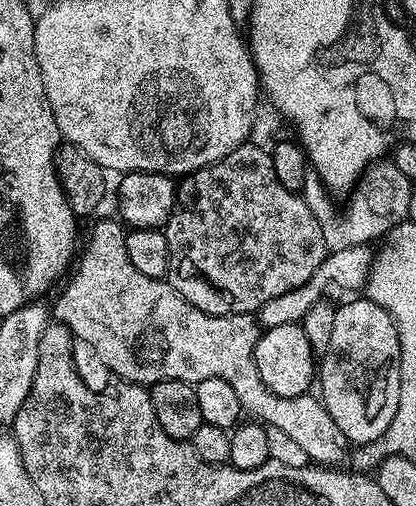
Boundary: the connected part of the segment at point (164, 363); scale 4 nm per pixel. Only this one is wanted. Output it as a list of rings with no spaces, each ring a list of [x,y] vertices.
[[[119,218],[100,219],[93,225],[88,244],[85,247],[83,244],[75,267],[76,276],[65,285],[64,292],[56,299],[55,322],[64,324],[79,342],[81,339],[86,346],[93,347],[97,357],[117,375],[117,380],[151,385],[169,379],[195,385],[207,379],[221,379],[230,385],[230,389],[234,389],[241,412],[248,414],[249,411],[253,420],[274,429],[282,429],[282,433],[291,437],[313,464],[336,469],[341,466],[343,459],[345,462],[349,458],[348,438],[342,429],[338,429],[338,425],[334,425],[334,417],[330,417],[323,402],[315,394],[278,397],[278,393],[270,393],[270,389],[266,389],[252,356],[262,334],[257,320],[251,314],[211,315],[190,305],[190,301],[186,301],[186,297],[177,293],[164,279],[138,273],[126,253],[126,227]]]

